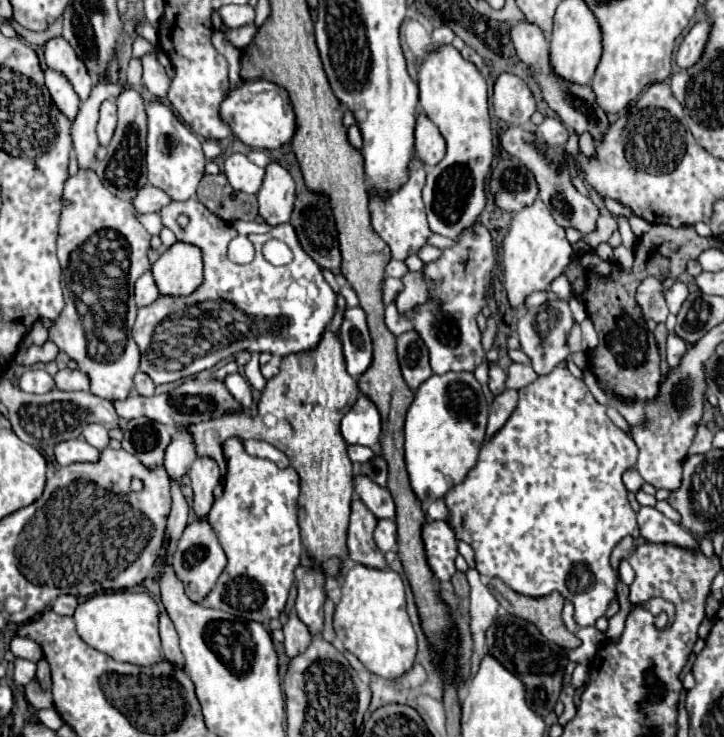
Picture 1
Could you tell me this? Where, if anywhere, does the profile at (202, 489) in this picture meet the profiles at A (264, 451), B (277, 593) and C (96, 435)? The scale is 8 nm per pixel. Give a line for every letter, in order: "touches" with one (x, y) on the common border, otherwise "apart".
A: apart
B: touches (211, 508)
C: apart

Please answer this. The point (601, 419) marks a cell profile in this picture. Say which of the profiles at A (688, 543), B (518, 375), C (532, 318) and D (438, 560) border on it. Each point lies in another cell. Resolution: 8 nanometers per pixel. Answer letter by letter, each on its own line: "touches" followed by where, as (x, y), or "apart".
A: touches (637, 524)
B: touches (528, 384)
C: touches (548, 372)
D: touches (452, 529)

